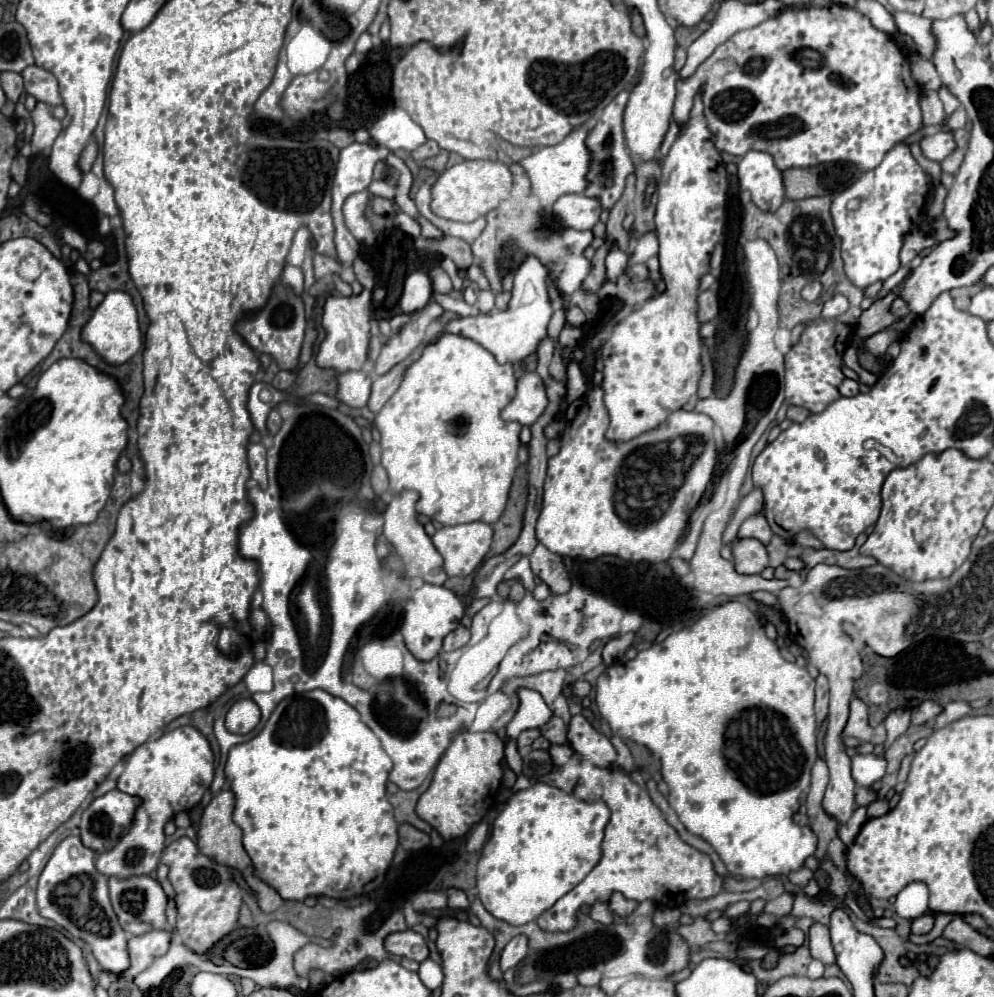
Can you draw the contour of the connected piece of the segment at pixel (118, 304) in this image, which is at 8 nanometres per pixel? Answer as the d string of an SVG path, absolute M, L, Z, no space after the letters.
M126 291L106 293L100 307L94 309L92 319L86 323L86 327L82 331L82 339L86 343L90 343L102 355L102 359L112 365L120 365L120 363L126 363L128 359L132 359L136 355L136 351L142 347L142 333L140 333L138 313L136 313L132 297Z

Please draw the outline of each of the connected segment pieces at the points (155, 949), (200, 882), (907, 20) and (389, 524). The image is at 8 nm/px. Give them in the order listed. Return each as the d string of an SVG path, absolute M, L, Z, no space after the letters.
M150 931L140 937L132 937L128 941L128 955L130 955L130 967L126 977L134 979L138 973L142 973L154 959L164 955L170 945L170 933L168 931Z
M180 837L170 843L164 849L160 861L170 867L168 879L176 891L176 933L188 949L202 957L208 957L208 951L238 925L238 911L242 905L238 883L234 881L228 867L218 865L202 855L196 843L188 837Z
M894 11L894 21L898 31L908 35L916 43L918 55L924 59L932 59L932 53L936 51L936 39L932 37L932 21L920 15L900 11Z
M402 491L400 495L396 495L392 499L392 503L388 505L388 509L384 513L384 521L386 521L384 523L384 537L394 545L394 551L400 555L400 559L402 559L402 563L406 567L406 575L410 579L420 577L426 583L444 585L444 581L446 581L448 575L444 573L442 557L434 549L432 539L424 533L424 527L416 521L416 509L414 509L416 499L418 499L418 493L414 493L414 491Z

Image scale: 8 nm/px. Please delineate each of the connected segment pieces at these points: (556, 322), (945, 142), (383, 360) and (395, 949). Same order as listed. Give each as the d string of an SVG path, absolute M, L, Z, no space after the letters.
M556 309L556 311L552 313L550 323L548 323L548 335L550 335L554 341L558 341L558 335L560 335L560 331L562 331L564 323L566 323L564 311L562 311L562 309Z
M940 131L940 133L932 135L932 137L924 137L920 145L922 145L924 157L932 159L932 161L938 161L938 163L956 149L952 131Z
M434 299L426 305L426 309L414 313L412 321L406 327L402 327L402 331L398 335L392 335L386 341L386 345L382 347L376 367L374 367L376 375L384 375L384 373L388 373L388 369L392 369L400 361L404 361L426 339L426 329L430 327L430 323L434 323L438 317L442 317L442 313L444 313L442 305L436 303Z
M406 929L406 931L398 931L398 933L390 933L384 939L384 949L390 955L398 955L398 957L406 957L406 959L414 959L414 961L424 961L428 957L426 953L426 941L420 933Z

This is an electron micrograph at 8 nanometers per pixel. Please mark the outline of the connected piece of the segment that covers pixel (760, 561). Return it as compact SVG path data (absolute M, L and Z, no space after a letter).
M740 539L734 547L734 567L738 573L760 573L768 565L768 553L758 539Z

